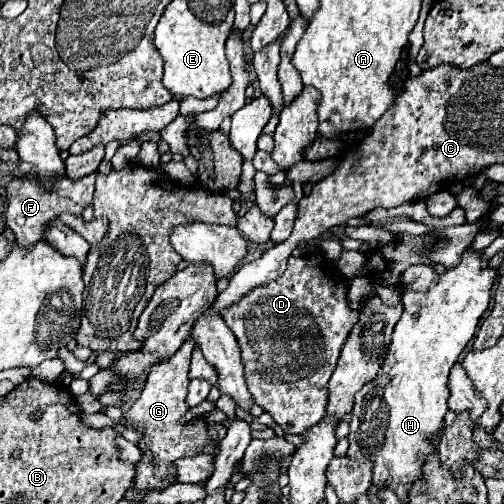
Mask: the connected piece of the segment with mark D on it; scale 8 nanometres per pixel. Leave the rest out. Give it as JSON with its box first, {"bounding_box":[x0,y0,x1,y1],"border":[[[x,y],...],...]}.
{"bounding_box":[221,252,359,434],"border":[[[307,252],[299,258],[291,256],[285,274],[277,282],[251,290],[241,302],[221,312],[225,324],[239,342],[247,388],[253,394],[255,404],[263,406],[285,434],[303,434],[325,416],[329,376],[337,366],[341,344],[345,344],[353,324],[359,320],[359,312],[351,308],[347,286],[349,280],[339,272],[335,262],[317,252]]]}

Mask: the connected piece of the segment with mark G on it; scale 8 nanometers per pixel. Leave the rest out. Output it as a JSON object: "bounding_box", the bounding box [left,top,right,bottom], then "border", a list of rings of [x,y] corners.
{"bounding_box":[125,336,211,488],"border":[[[189,336],[171,358],[155,364],[147,376],[141,396],[125,414],[125,428],[141,432],[141,440],[137,444],[141,450],[141,460],[135,464],[137,480],[133,488],[165,488],[165,484],[173,484],[173,460],[199,454],[207,444],[211,444],[207,434],[209,424],[201,416],[185,424],[179,422],[189,412],[189,406],[185,404],[185,392],[189,386],[187,372],[193,346],[195,342]]]}

